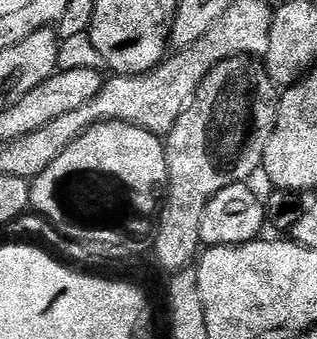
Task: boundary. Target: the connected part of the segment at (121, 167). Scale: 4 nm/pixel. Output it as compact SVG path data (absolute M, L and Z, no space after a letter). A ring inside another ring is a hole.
M105 121L99 125L91 125L88 131L84 131L84 135L80 135L60 155L56 155L56 159L52 159L52 163L48 163L48 167L44 167L44 171L40 171L40 175L30 181L30 209L38 212L47 222L50 222L53 217L58 217L58 201L54 201L54 197L58 197L58 185L62 185L62 181L66 181L66 177L74 177L74 173L82 173L82 177L86 177L88 182L102 181L102 185L104 185L104 175L116 175L118 179L122 179L122 183L126 183L126 187L132 191L132 195L134 195L134 187L136 187L136 191L140 191L142 199L146 199L148 195L152 195L152 187L156 183L168 182L166 146L159 134L144 131L132 123Z

